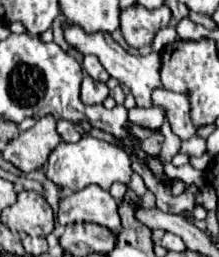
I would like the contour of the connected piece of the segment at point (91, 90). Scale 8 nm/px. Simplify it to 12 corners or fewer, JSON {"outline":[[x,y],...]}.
{"outline":[[93,77],[81,83],[85,105],[103,103],[109,87]]}

